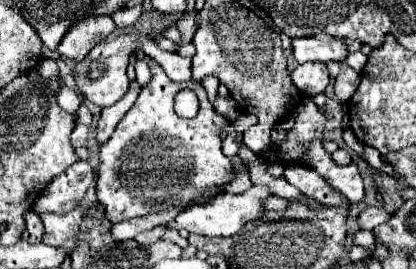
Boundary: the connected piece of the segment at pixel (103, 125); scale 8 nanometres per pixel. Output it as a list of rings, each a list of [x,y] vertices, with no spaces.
[[[131,81],[129,91],[125,93],[125,97],[123,97],[121,101],[117,101],[115,105],[111,105],[111,107],[107,107],[107,109],[101,111],[101,119],[99,119],[97,129],[95,129],[95,133],[97,133],[97,145],[103,145],[103,141],[107,141],[107,139],[111,137],[111,133],[113,133],[115,125],[119,123],[119,119],[121,119],[121,117],[131,109],[131,105],[135,103],[139,91],[141,91],[141,85],[139,85],[137,81]]]

